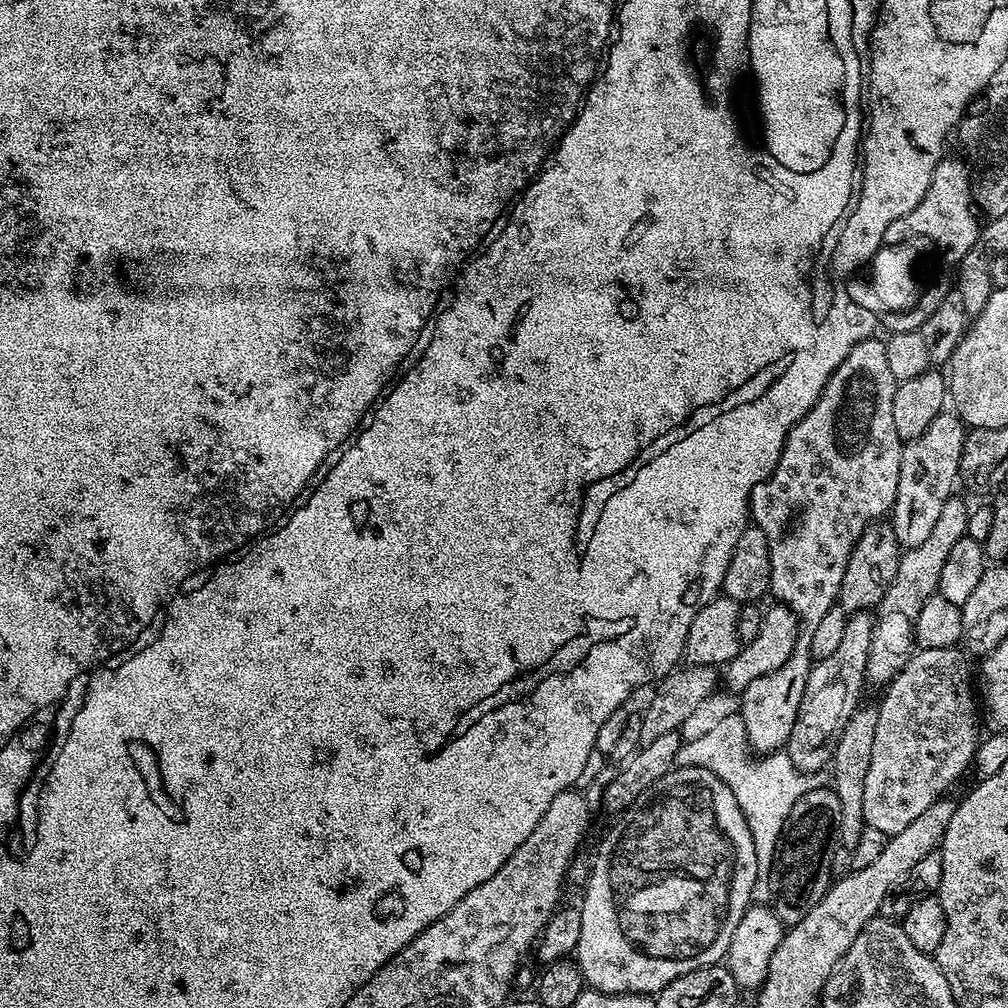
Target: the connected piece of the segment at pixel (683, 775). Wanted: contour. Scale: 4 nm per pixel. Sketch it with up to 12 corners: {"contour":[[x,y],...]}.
{"contour":[[673,767],[604,836],[589,989],[719,965],[760,856],[740,796]]}

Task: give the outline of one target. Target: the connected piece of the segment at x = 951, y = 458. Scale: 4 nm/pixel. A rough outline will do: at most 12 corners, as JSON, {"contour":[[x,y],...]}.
{"contour":[[945,410],[903,445],[890,513],[922,546],[954,495],[964,421]]}

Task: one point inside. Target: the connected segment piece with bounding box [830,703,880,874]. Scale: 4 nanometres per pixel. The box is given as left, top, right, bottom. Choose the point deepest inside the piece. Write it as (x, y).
(850, 762)

